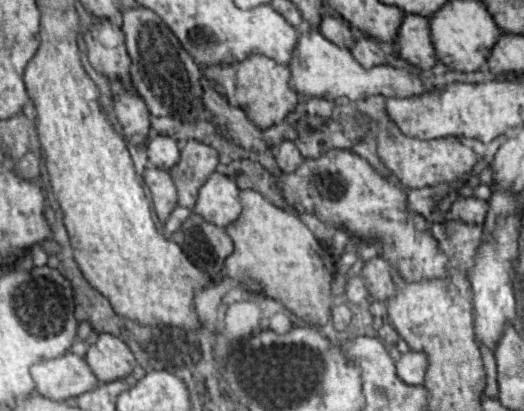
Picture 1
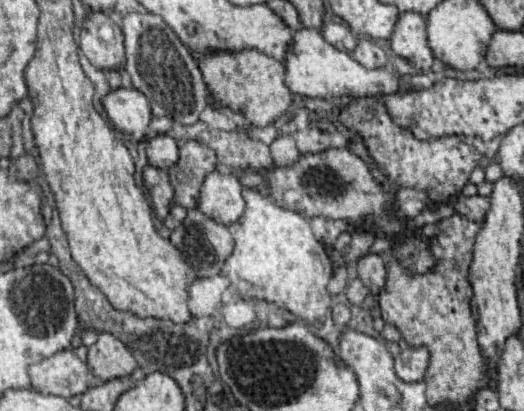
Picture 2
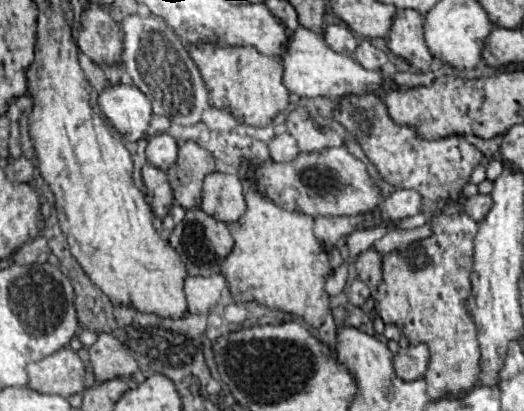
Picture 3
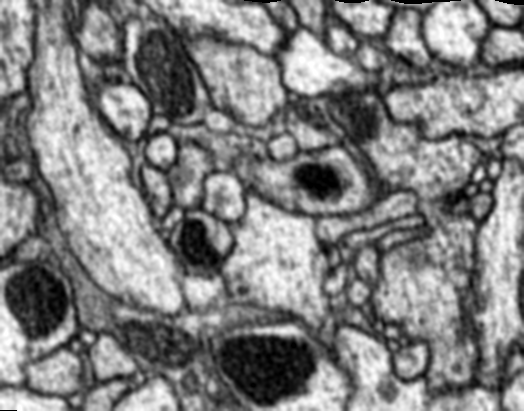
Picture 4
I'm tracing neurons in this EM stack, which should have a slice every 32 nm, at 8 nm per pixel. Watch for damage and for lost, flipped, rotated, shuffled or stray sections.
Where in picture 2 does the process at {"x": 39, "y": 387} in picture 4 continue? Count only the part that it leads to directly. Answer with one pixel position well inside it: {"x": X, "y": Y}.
{"x": 65, "y": 375}

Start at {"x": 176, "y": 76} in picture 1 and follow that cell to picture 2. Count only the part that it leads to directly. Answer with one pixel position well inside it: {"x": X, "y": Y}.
{"x": 161, "y": 66}

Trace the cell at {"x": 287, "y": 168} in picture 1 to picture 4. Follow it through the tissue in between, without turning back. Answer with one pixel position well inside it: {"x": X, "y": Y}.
{"x": 282, "y": 147}

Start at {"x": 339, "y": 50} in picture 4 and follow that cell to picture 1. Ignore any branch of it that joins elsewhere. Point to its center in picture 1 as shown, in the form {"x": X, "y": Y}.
{"x": 338, "y": 31}

